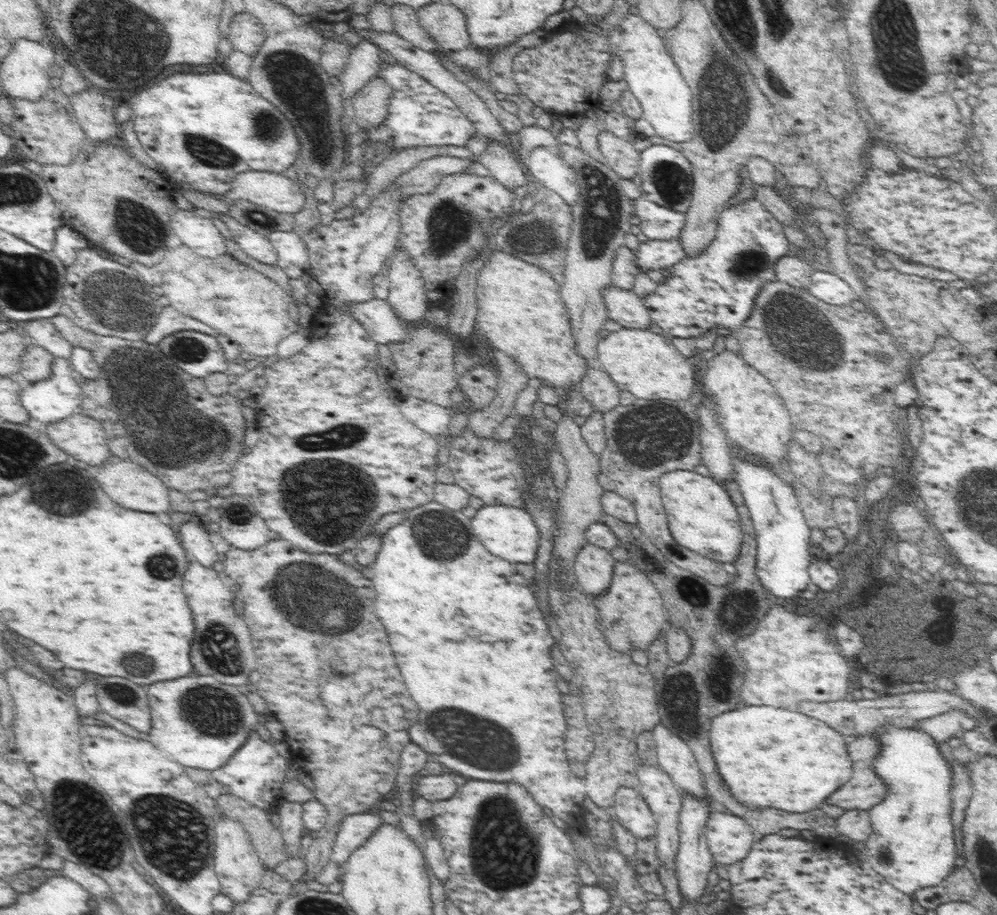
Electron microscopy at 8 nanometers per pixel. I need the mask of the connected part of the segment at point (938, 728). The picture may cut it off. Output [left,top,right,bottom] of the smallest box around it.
[910,709,977,745]

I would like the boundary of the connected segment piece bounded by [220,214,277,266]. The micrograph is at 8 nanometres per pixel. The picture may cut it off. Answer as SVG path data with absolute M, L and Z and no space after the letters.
M220 214L220 220L226 222L226 226L232 232L234 242L242 248L246 254L267 265L277 265L277 254L274 246L270 243L268 235L240 224L229 214Z

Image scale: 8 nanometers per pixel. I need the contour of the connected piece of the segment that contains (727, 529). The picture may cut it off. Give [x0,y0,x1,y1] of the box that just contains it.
[660,470,744,563]

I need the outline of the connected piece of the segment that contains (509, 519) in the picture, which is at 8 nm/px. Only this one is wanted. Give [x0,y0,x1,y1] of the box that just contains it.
[470,505,540,565]

